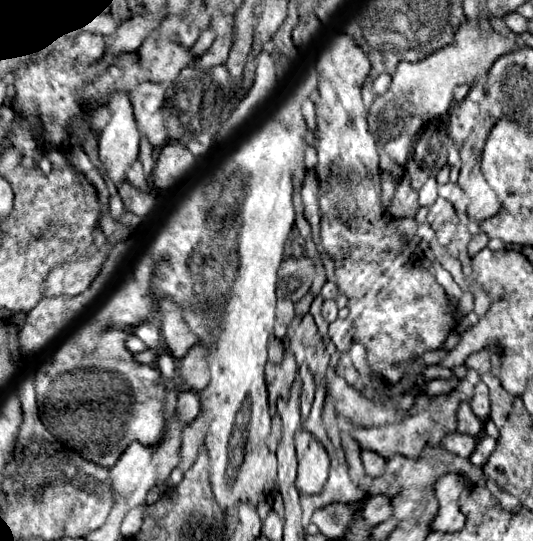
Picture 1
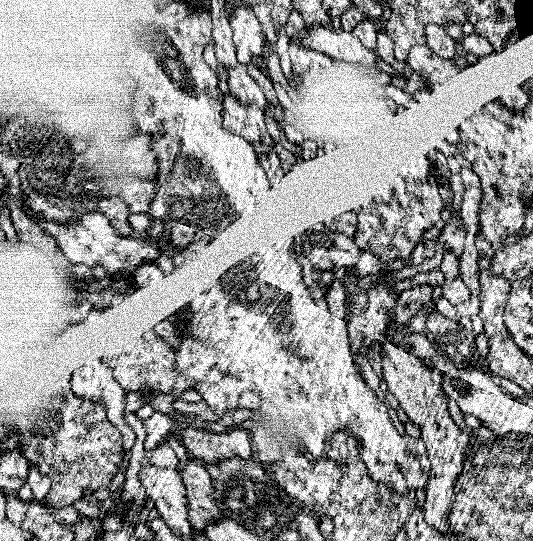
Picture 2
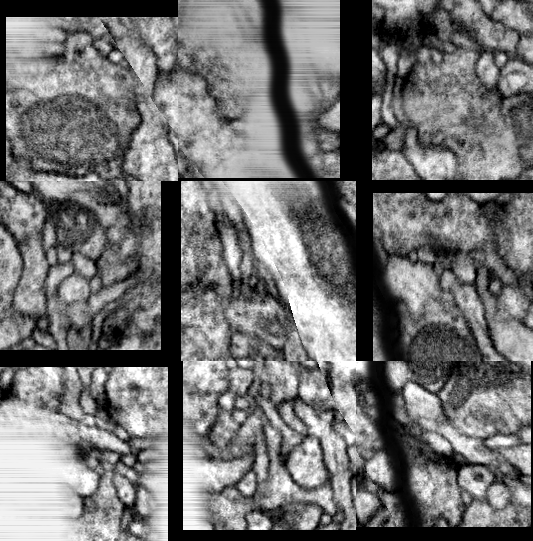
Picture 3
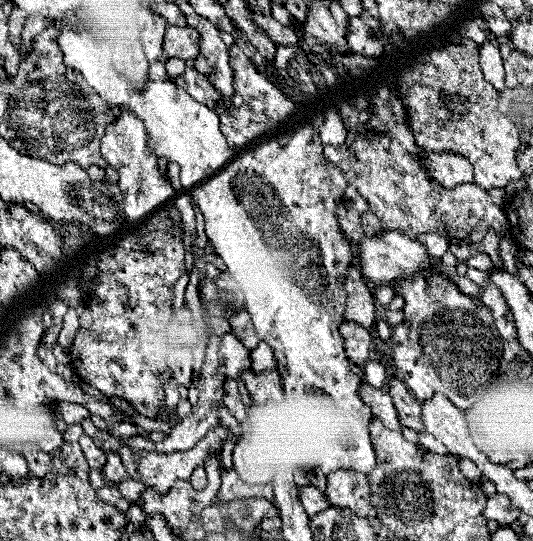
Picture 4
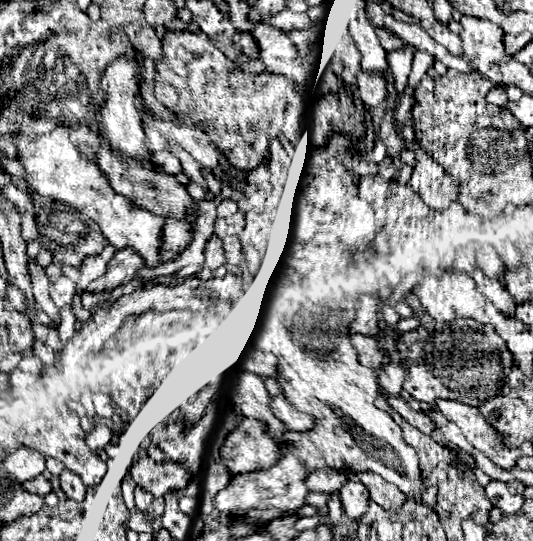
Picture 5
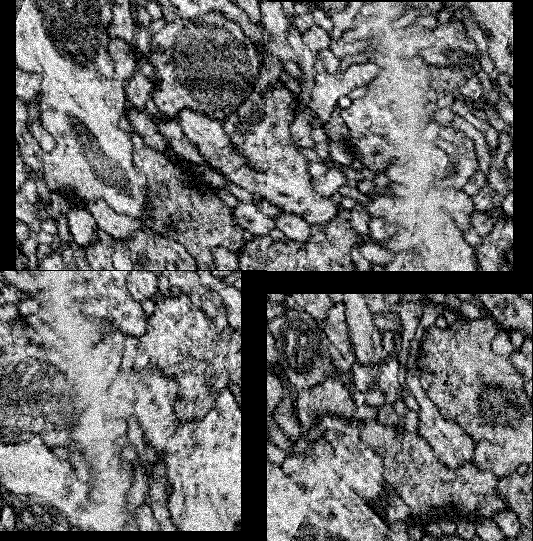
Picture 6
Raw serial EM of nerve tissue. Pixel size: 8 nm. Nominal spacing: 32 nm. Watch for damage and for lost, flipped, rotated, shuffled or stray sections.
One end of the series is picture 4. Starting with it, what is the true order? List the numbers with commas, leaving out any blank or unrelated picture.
4, 1, 3, 2, 6, 5

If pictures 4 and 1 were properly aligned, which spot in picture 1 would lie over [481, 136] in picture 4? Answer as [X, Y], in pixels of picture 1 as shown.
[26, 261]

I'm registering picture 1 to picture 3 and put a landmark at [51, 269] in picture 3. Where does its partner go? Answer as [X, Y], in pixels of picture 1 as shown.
[456, 184]

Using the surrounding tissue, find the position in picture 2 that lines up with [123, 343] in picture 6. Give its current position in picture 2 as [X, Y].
[425, 506]

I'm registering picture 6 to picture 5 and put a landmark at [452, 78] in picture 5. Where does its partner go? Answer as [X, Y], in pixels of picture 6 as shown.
[459, 324]

